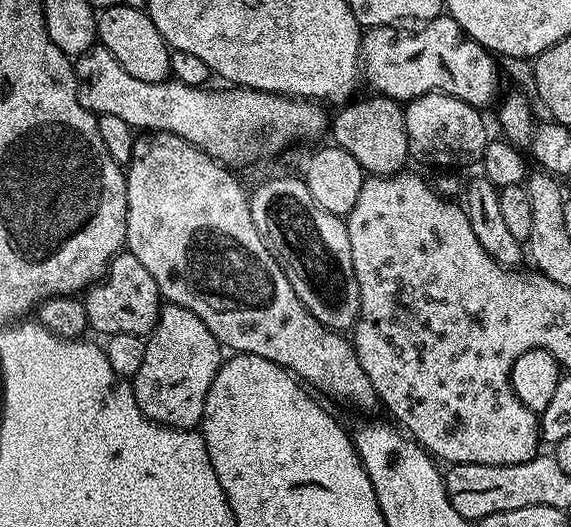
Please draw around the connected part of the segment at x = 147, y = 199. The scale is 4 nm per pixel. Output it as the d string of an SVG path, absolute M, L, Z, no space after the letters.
M148 131L143 135L137 136L134 143L134 151L132 152L132 161L126 166L126 180L128 182L128 210L126 211L127 252L132 253L134 259L138 259L138 263L142 263L142 267L146 267L146 271L150 271L150 275L154 275L154 283L158 283L158 291L161 298L165 302L178 307L186 307L186 311L194 311L194 315L198 315L198 319L202 319L202 323L206 323L206 327L210 327L210 331L220 341L221 346L225 350L232 349L228 351L231 351L233 354L249 353L250 355L262 355L262 359L270 359L274 363L283 365L289 373L299 378L305 386L311 387L317 394L325 393L326 396L333 397L336 401L349 401L350 404L357 405L360 409L377 408L378 398L374 391L374 383L370 383L366 371L362 371L362 363L358 363L355 344L349 338L347 341L344 338L347 336L343 332L327 329L325 325L318 323L318 319L314 319L314 315L310 315L310 311L301 303L298 295L294 295L294 287L290 287L290 279L286 279L282 267L274 259L274 255L270 255L262 235L258 235L258 227L254 227L252 222L252 202L249 194L246 192L246 189L244 193L239 179L232 173L235 172L231 168L225 167L215 157L211 157L210 154L205 153L197 145L192 145L186 139L182 139L173 133Z

